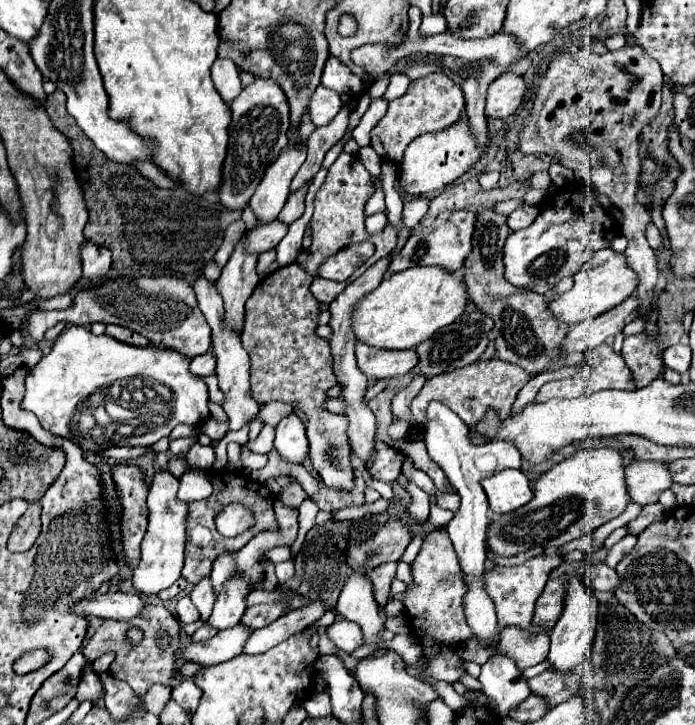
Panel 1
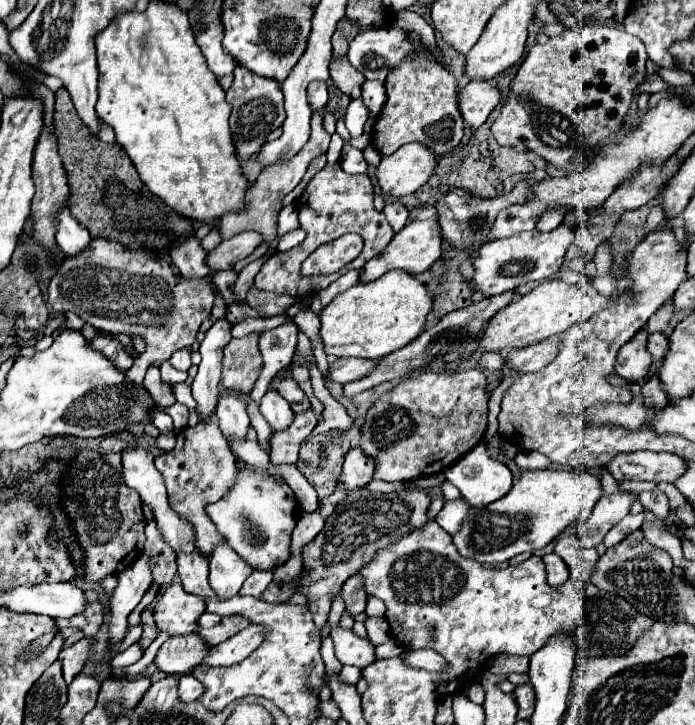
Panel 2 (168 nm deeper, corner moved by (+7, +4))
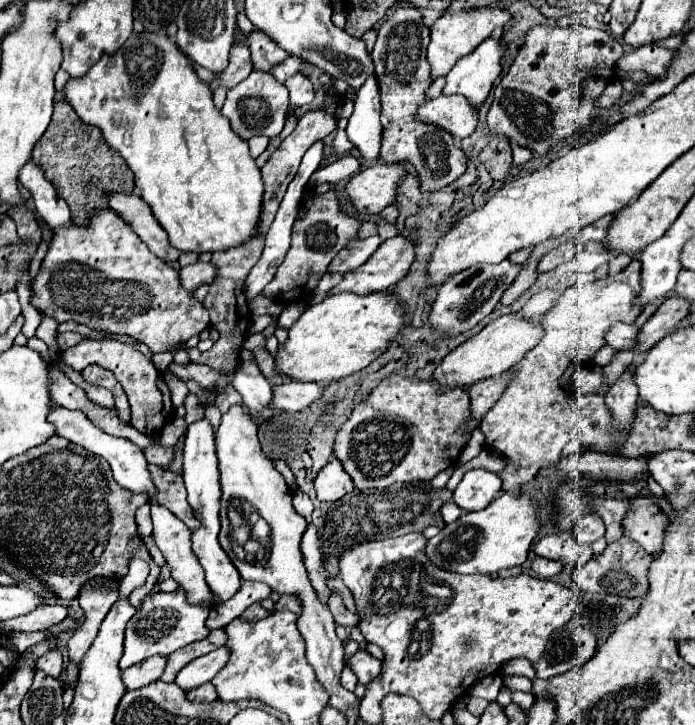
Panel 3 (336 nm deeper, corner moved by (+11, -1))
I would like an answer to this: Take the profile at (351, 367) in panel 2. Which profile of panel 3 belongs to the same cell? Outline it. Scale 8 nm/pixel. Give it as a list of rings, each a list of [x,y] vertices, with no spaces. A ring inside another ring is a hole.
[[[311,382],[277,384],[273,388],[271,408],[287,410],[287,412],[301,412],[321,396],[323,388],[325,384],[311,384]]]

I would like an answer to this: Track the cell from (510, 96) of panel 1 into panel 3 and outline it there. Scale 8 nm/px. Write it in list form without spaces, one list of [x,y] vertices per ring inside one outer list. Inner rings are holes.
[[[439,96],[435,100],[425,102],[417,110],[415,120],[423,124],[439,126],[447,130],[451,136],[457,136],[459,140],[463,140],[477,126],[477,110],[469,110],[469,104],[465,102],[465,98]]]

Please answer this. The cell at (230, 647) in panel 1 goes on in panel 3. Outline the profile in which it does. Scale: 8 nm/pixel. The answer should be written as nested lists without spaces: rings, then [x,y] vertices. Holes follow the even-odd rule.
[[[147,658],[145,662],[139,662],[137,666],[123,670],[121,680],[125,690],[137,690],[155,682],[161,676],[163,668],[165,668],[165,658]]]

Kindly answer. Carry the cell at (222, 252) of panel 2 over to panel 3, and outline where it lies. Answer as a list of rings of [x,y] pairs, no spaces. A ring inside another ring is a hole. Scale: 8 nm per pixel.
[[[195,262],[195,264],[189,264],[179,270],[181,286],[189,292],[197,290],[201,284],[211,284],[213,274],[217,274],[217,270],[213,270],[213,264],[209,264],[209,262]]]

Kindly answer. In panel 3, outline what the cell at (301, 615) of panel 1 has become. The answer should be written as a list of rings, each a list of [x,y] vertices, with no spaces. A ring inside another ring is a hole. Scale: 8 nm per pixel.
[[[225,646],[189,662],[175,678],[175,684],[183,690],[183,692],[189,692],[193,688],[199,688],[201,684],[209,682],[223,666],[225,666],[225,660],[229,660],[229,652],[225,650]]]

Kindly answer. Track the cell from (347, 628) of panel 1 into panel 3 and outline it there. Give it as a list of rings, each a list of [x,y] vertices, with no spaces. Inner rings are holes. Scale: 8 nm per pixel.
[[[357,652],[353,658],[349,658],[349,666],[353,666],[353,672],[357,674],[361,684],[369,684],[381,674],[381,660],[373,658],[369,652]]]

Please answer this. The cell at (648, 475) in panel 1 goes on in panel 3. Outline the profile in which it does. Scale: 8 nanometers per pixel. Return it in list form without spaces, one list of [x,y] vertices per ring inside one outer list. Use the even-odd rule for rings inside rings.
[[[587,514],[587,516],[583,516],[581,520],[575,522],[573,534],[579,542],[593,544],[595,540],[599,540],[605,534],[605,524],[601,522],[601,518],[595,518],[593,514]]]

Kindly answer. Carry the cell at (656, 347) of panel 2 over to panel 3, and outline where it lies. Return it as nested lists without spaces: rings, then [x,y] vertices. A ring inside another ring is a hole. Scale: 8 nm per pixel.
[[[613,324],[611,330],[605,334],[605,344],[615,350],[633,350],[637,344],[639,324]]]

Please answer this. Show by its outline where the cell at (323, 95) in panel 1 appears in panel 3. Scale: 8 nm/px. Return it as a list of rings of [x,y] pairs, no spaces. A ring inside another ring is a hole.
[[[295,74],[285,80],[285,86],[291,96],[291,106],[307,106],[313,100],[313,84],[307,76]]]

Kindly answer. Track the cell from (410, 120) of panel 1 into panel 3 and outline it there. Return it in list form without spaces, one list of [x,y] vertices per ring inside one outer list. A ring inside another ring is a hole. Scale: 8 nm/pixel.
[[[401,6],[397,8],[381,26],[377,42],[373,46],[371,58],[375,62],[375,76],[381,90],[381,152],[383,162],[411,162],[417,170],[419,188],[423,194],[437,192],[451,182],[455,182],[465,172],[467,156],[459,144],[453,142],[453,136],[437,126],[421,126],[413,118],[417,108],[427,102],[425,90],[431,84],[429,64],[427,64],[427,44],[429,44],[429,26],[423,24],[423,14],[419,8]]]

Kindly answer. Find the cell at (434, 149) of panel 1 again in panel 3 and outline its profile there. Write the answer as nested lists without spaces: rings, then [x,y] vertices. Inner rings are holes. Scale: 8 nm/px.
[[[373,164],[363,168],[347,180],[347,200],[359,214],[379,214],[393,202],[401,174],[407,174],[401,164]]]

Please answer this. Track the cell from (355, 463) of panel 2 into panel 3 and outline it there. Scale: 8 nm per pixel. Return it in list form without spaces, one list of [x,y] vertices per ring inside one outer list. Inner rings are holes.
[[[331,460],[329,464],[325,464],[319,470],[319,474],[315,476],[313,486],[315,486],[317,498],[321,502],[341,500],[347,492],[351,492],[355,488],[351,478],[345,474],[345,470],[341,470],[341,464],[335,462],[335,460]]]

